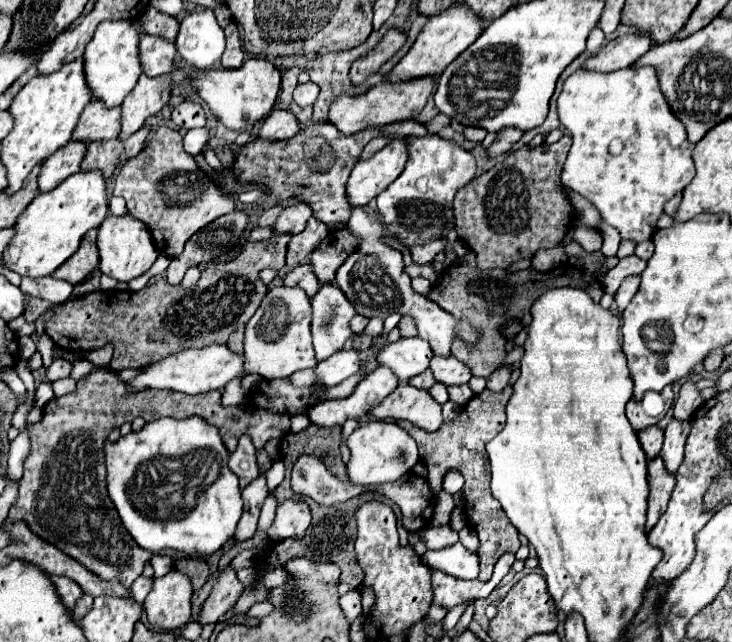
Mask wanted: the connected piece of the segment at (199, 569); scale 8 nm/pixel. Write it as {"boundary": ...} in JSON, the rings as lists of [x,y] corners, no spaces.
{"boundary":[[[180,560],[180,562],[176,562],[176,570],[184,572],[192,580],[194,590],[202,588],[204,582],[208,580],[208,574],[210,574],[210,568],[204,560]]]}

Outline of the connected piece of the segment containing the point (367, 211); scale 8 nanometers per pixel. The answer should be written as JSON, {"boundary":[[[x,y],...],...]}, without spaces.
{"boundary":[[[370,206],[352,208],[352,216],[348,220],[348,230],[360,240],[360,248],[338,268],[336,272],[336,286],[352,300],[352,306],[358,314],[366,318],[388,318],[394,312],[402,312],[414,318],[420,338],[426,340],[436,356],[450,356],[452,340],[460,338],[466,342],[466,346],[474,346],[480,340],[480,330],[472,328],[466,320],[456,320],[452,314],[444,312],[434,304],[432,300],[426,300],[426,296],[414,294],[410,286],[410,276],[404,274],[404,262],[402,254],[398,250],[392,250],[382,240],[382,224],[378,220],[378,214],[372,212]]]}

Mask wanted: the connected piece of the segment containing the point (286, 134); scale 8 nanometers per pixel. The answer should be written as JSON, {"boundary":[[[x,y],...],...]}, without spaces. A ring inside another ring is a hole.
{"boundary":[[[274,110],[264,122],[258,132],[258,138],[274,142],[274,140],[288,140],[300,130],[298,120],[284,110]]]}

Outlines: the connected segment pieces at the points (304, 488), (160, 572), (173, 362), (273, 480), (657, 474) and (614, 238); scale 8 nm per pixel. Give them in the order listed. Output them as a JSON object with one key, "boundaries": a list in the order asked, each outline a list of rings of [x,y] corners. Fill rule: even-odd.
{"boundaries":[[[[300,456],[292,468],[292,492],[300,498],[312,498],[318,504],[332,506],[360,494],[356,486],[338,480],[320,458]]],[[[152,556],[150,564],[152,564],[152,568],[154,568],[154,578],[164,576],[168,570],[172,570],[172,560],[170,560],[170,556]]],[[[212,344],[206,348],[188,348],[184,352],[166,356],[164,360],[158,360],[144,370],[132,380],[126,382],[128,392],[140,392],[144,388],[154,388],[154,390],[174,390],[174,392],[184,392],[184,394],[202,394],[208,390],[220,390],[224,388],[232,378],[242,374],[242,364],[244,356],[238,356],[228,350],[228,346]]],[[[277,458],[272,467],[264,474],[269,492],[272,492],[284,479],[285,466],[281,458]]],[[[654,458],[648,462],[648,486],[650,486],[650,496],[648,496],[648,520],[646,520],[646,532],[654,528],[658,518],[664,514],[664,508],[668,506],[670,494],[674,490],[676,478],[674,474],[668,474],[664,468],[662,458]]],[[[604,226],[602,228],[602,238],[604,238],[602,254],[604,256],[616,256],[616,250],[618,250],[618,244],[620,244],[620,234],[616,232],[616,228]]]]}

